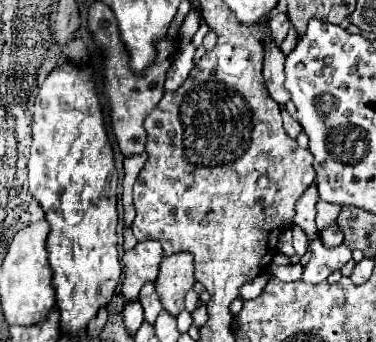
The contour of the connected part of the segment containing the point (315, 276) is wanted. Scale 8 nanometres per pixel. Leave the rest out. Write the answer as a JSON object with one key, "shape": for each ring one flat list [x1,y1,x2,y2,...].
{"shape":[[316,236,316,240,310,242,310,250,312,250,312,256,306,264,302,280,312,284,324,282,334,270,340,270,352,258,352,250,344,248,344,244,328,248,322,244,320,236]]}

